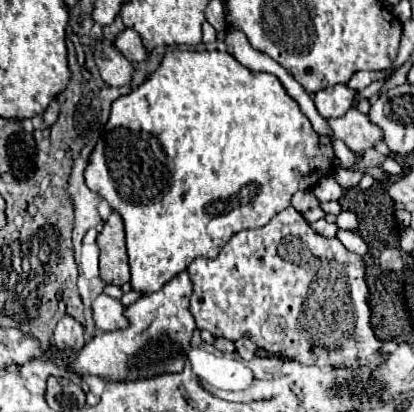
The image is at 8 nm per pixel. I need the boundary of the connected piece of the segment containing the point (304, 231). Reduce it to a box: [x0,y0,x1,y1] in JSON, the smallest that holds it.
[187,208,385,370]

